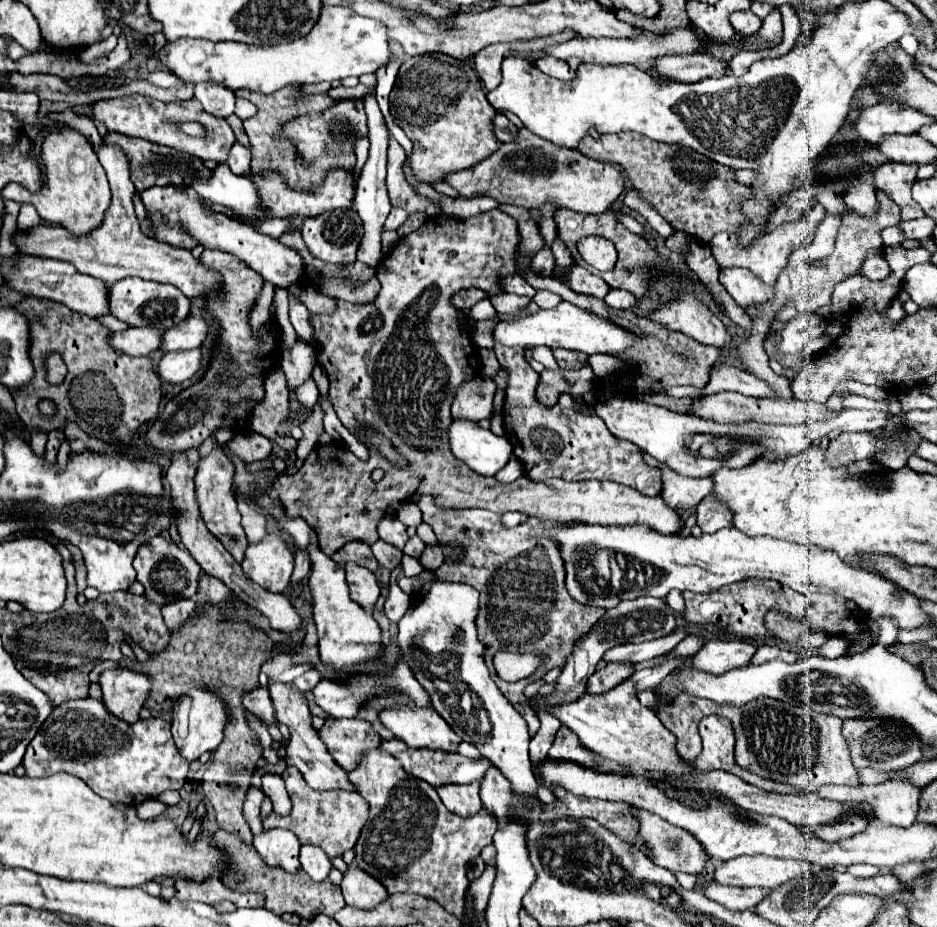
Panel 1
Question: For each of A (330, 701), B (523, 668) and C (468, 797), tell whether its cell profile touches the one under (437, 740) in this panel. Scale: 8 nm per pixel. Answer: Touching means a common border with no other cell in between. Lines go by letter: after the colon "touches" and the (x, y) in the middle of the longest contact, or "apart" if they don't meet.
A: touches (419, 706)
B: apart
C: apart

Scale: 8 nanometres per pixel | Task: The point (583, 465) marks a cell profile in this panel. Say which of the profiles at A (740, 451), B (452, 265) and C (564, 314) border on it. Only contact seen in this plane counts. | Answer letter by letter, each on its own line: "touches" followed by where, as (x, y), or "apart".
A: touches (614, 435)
B: touches (623, 485)
C: touches (509, 346)

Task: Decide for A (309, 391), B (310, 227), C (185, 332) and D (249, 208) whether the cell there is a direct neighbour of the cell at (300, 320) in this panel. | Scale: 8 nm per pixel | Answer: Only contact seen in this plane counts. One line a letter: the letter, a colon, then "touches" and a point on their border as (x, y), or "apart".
A: apart
B: apart
C: apart
D: apart

